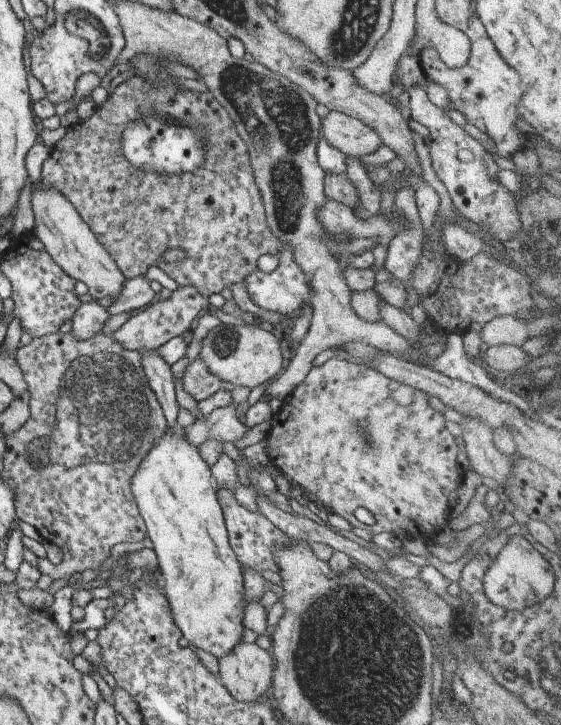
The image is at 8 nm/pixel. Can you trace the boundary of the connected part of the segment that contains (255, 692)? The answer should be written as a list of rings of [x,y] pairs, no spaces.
[[[255,642],[242,643],[218,660],[218,678],[236,700],[252,703],[268,695],[274,662]]]

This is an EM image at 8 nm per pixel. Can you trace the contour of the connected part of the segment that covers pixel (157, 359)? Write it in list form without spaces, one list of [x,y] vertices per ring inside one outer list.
[[[153,349],[146,353],[142,350],[139,354],[142,356],[143,372],[164,414],[166,426],[169,431],[177,431],[179,427],[175,420],[177,420],[179,405],[175,399],[170,366],[163,362],[163,359]]]

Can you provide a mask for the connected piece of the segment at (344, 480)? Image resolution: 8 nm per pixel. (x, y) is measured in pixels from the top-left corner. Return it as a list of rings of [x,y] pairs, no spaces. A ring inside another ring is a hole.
[[[327,359],[309,369],[272,417],[266,438],[269,460],[293,484],[313,494],[352,527],[365,528],[372,535],[391,532],[399,538],[429,541],[447,525],[447,494],[459,486],[463,470],[455,462],[458,452],[455,437],[445,428],[442,415],[429,407],[427,398],[424,392],[384,377],[363,363]],[[359,506],[371,512],[375,519],[372,525],[355,519],[353,510]]]

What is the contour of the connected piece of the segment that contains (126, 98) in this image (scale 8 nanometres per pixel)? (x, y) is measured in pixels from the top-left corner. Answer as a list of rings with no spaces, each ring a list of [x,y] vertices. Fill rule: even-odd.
[[[133,75],[130,79],[118,84],[102,104],[95,106],[94,112],[89,118],[80,119],[67,128],[67,132],[63,138],[59,139],[51,148],[50,155],[41,165],[40,172],[41,184],[46,187],[56,188],[73,205],[77,214],[79,214],[83,219],[83,222],[86,222],[86,225],[90,228],[91,234],[94,234],[94,237],[98,240],[99,244],[101,244],[101,246],[110,254],[111,258],[113,258],[116,267],[121,271],[121,274],[125,279],[143,276],[148,265],[154,264],[178,285],[191,285],[192,287],[195,287],[195,290],[202,297],[207,299],[210,294],[219,293],[223,288],[229,289],[233,284],[244,284],[246,276],[250,275],[251,271],[256,269],[257,258],[259,258],[261,254],[272,254],[275,256],[280,252],[280,247],[282,246],[280,240],[277,240],[268,229],[264,217],[264,208],[259,196],[258,188],[254,181],[256,176],[248,152],[246,151],[245,143],[241,140],[240,135],[237,134],[230,116],[215,98],[213,98],[213,95],[209,91],[199,92],[199,114],[197,114],[197,112],[193,112],[193,98],[187,96],[187,88],[184,88],[182,85],[177,87],[170,85],[150,87],[150,84],[146,83],[141,77]],[[148,113],[151,115],[155,114],[161,119],[172,121],[175,125],[183,125],[183,122],[185,122],[184,126],[187,126],[187,128],[195,129],[196,127],[200,127],[203,135],[209,136],[209,140],[207,140],[207,144],[204,146],[204,154],[206,157],[198,168],[194,168],[192,171],[185,171],[184,173],[175,173],[174,175],[158,175],[151,169],[138,169],[130,162],[127,162],[120,143],[122,132],[127,125],[133,121],[137,121],[140,117],[143,117]],[[125,198],[131,198],[127,204],[149,204],[149,202],[151,202],[151,204],[157,204],[159,208],[165,210],[165,214],[117,214],[117,212],[131,212],[131,210],[117,210],[117,208],[121,206],[121,202],[125,202]],[[169,248],[179,248],[179,250],[183,250],[183,259],[175,262],[175,264],[171,261],[164,261],[163,252],[169,250]]]

